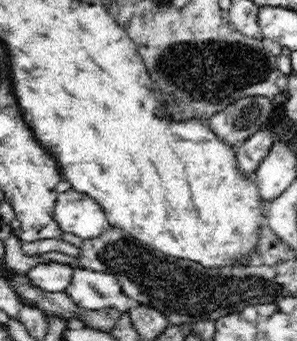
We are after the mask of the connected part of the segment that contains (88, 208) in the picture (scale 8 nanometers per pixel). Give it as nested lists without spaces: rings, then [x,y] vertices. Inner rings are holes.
[[[72,188],[58,193],[53,208],[53,217],[63,232],[70,232],[70,234],[75,234],[83,240],[100,236],[104,230],[111,226],[103,208],[95,200]]]

